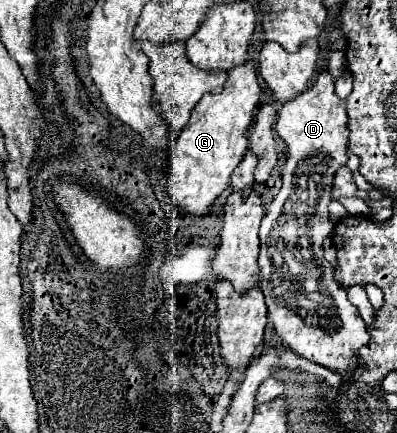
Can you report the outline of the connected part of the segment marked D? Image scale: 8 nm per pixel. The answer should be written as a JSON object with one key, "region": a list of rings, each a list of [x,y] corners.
{"region":[[[325,58],[313,84],[297,98],[285,102],[279,110],[275,132],[285,142],[287,160],[281,168],[283,186],[269,204],[267,214],[261,222],[259,268],[261,268],[261,292],[265,296],[269,320],[275,326],[275,332],[283,338],[283,342],[291,350],[299,352],[299,356],[315,364],[321,364],[329,370],[343,370],[351,374],[359,366],[359,358],[355,356],[355,352],[369,342],[369,334],[357,308],[347,300],[345,288],[341,288],[333,280],[331,264],[323,258],[323,240],[329,238],[333,232],[333,224],[329,222],[327,212],[327,206],[331,202],[331,180],[335,172],[347,162],[347,136],[349,136],[345,102],[335,96],[333,88],[335,80],[327,70]]]}

